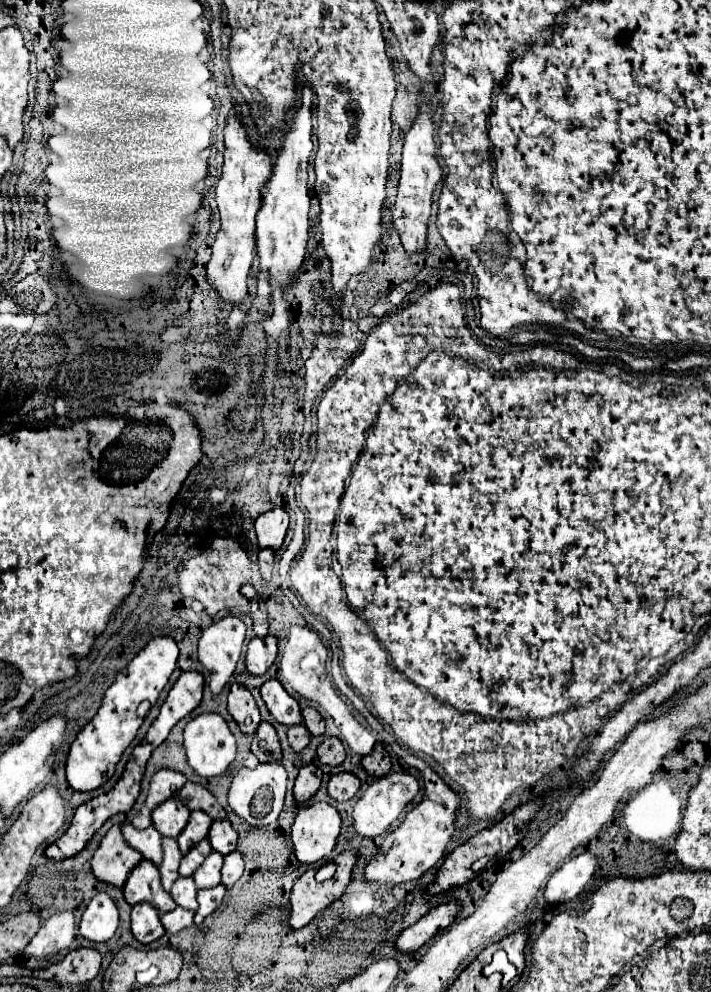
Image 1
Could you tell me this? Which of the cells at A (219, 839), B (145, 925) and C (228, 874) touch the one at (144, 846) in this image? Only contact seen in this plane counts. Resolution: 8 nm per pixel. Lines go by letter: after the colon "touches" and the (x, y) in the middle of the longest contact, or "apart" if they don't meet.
A: apart
B: apart
C: apart

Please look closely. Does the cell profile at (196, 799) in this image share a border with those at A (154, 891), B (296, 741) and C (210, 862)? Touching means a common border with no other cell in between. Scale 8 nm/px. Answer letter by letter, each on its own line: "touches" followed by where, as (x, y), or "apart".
A: apart
B: apart
C: apart

